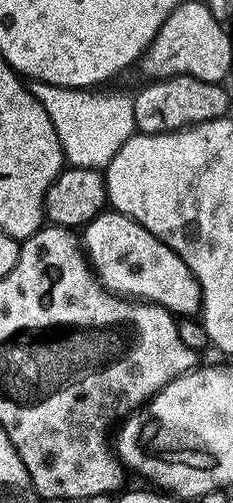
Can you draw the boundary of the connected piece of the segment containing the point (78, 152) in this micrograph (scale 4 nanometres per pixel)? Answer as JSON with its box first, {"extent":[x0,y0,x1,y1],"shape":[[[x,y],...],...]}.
{"extent":[28,80,135,169],"shape":[[[30,80],[28,84],[30,93],[44,106],[48,118],[52,118],[52,126],[56,126],[56,134],[60,138],[62,155],[67,165],[76,168],[105,169],[112,158],[128,142],[130,136],[135,135],[134,102],[129,95],[121,96],[118,92],[102,92],[106,90],[87,90],[84,88],[61,88],[43,80]]]}

